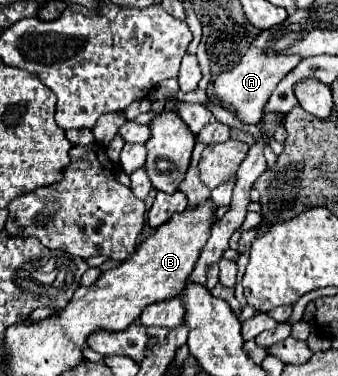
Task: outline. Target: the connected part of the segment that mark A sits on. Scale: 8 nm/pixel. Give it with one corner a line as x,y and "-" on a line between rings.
250,47
248,53
242,57
242,61
226,73
220,73
220,77
214,83
214,97
216,101
230,109
232,113
236,113
236,117
244,123
252,123
256,125
262,119
262,109
268,101
268,97
272,95
272,91
276,89
276,85
300,63
300,57
296,55
266,55
264,51

